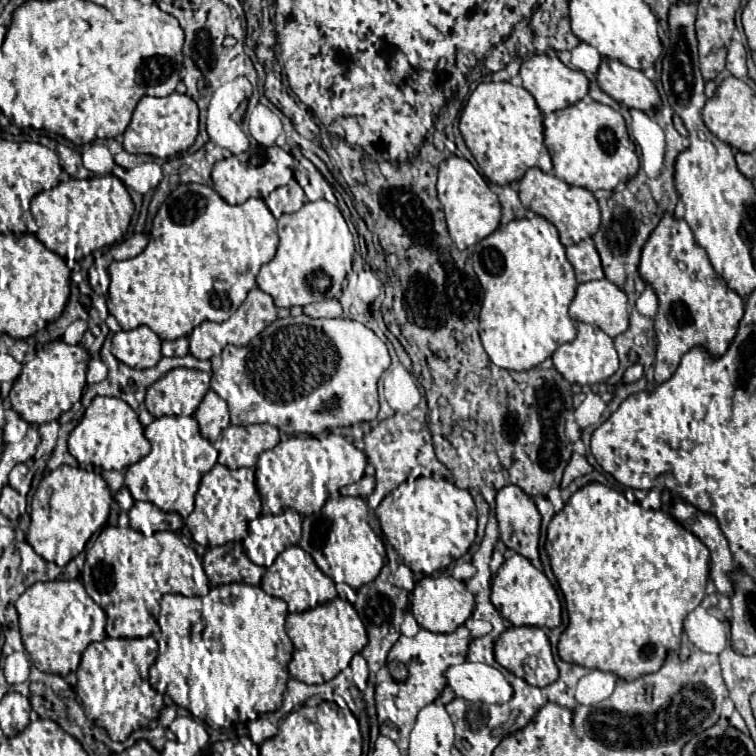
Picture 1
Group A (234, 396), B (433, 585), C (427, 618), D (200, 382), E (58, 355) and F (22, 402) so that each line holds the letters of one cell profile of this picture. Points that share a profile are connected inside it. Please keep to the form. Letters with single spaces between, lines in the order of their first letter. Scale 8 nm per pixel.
A
B C
D
E F

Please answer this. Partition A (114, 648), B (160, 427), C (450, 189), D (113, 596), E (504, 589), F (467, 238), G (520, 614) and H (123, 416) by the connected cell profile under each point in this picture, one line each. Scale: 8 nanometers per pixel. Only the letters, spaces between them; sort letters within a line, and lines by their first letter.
A
B
C F
D
E G
H

